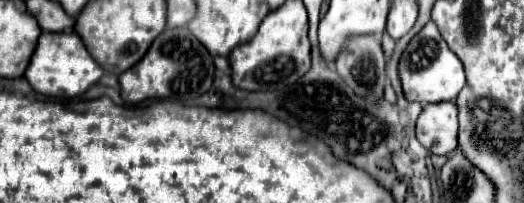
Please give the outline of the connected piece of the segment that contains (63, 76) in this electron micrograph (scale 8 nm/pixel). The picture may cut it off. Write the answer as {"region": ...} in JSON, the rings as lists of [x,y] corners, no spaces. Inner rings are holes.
{"region":[[[42,32],[24,76],[30,82],[30,86],[44,96],[74,98],[84,94],[92,84],[96,84],[102,78],[102,74],[104,70],[84,48],[84,42],[76,32],[58,32],[58,34]]]}

